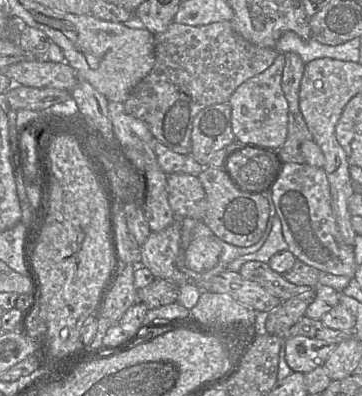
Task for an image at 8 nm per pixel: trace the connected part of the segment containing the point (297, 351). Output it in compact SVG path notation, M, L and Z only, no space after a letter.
M297 335L284 341L285 360L293 372L306 374L323 366L337 344Z

